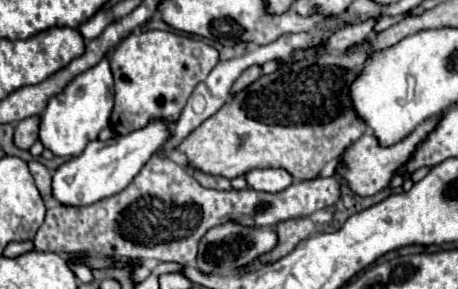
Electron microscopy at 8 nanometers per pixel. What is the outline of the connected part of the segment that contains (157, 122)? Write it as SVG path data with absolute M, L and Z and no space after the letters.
M152 119L142 129L136 129L128 135L120 135L118 141L104 143L92 141L82 155L66 161L54 171L52 193L64 205L92 205L100 199L120 193L146 165L146 161L158 153L168 135L172 133L172 123L166 119Z

